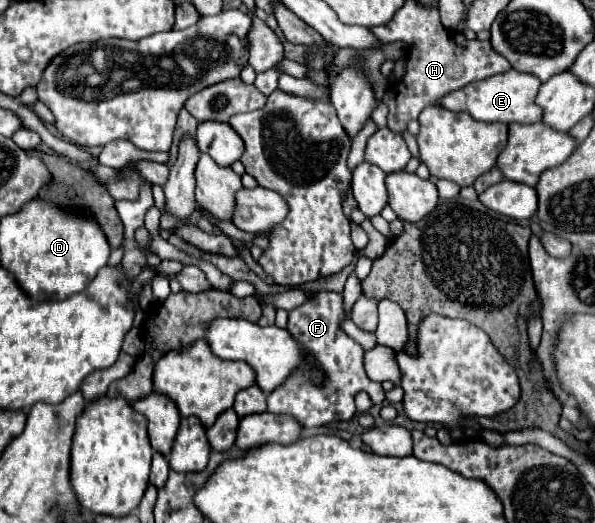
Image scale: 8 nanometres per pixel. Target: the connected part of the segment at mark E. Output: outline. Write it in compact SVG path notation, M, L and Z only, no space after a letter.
M509 70L505 74L497 74L497 76L485 78L485 80L477 80L477 82L467 84L465 88L461 88L457 92L445 94L441 100L437 100L437 104L441 108L447 108L447 110L469 112L475 120L481 120L481 122L533 124L533 122L539 122L543 116L541 108L535 104L537 90L539 90L537 76L527 74L527 72Z

